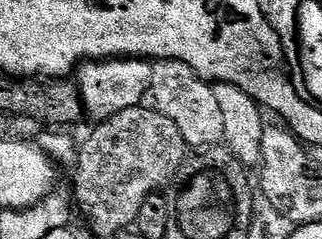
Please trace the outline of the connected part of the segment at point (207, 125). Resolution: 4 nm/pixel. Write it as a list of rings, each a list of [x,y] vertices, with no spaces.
[[[158,61],[152,65],[152,69],[150,97],[154,99],[153,106],[174,120],[189,148],[204,151],[219,146],[225,137],[224,118],[213,86],[181,61]]]

